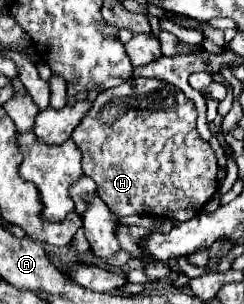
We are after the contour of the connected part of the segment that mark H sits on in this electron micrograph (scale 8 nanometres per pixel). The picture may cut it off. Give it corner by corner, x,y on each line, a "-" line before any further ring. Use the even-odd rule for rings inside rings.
131,78
95,98
81,124
73,130
71,140
83,152
81,164
85,176
97,182
101,200
115,214
149,214
169,220
189,220
203,212
205,202
209,202
217,190
217,158
213,148
197,134
195,120
195,104
175,86
151,78

